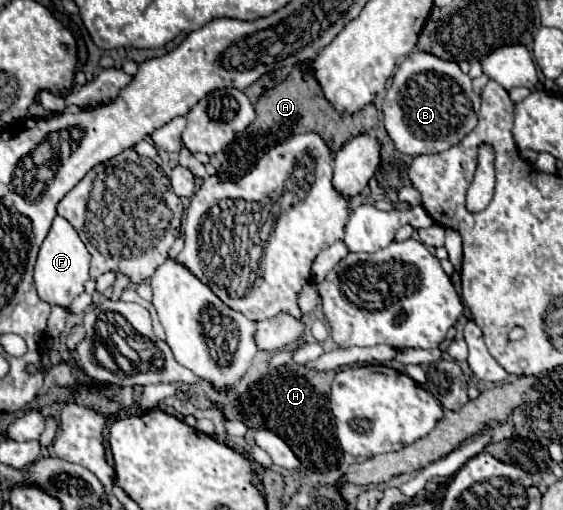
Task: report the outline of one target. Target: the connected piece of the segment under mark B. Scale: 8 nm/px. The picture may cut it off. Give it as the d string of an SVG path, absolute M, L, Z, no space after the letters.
M412 51L396 69L392 87L388 89L382 113L384 113L384 127L388 137L394 141L396 149L406 155L422 155L422 153L442 153L452 145L458 145L478 123L478 109L480 109L480 95L472 91L470 77L460 71L458 63L444 61L424 51Z

